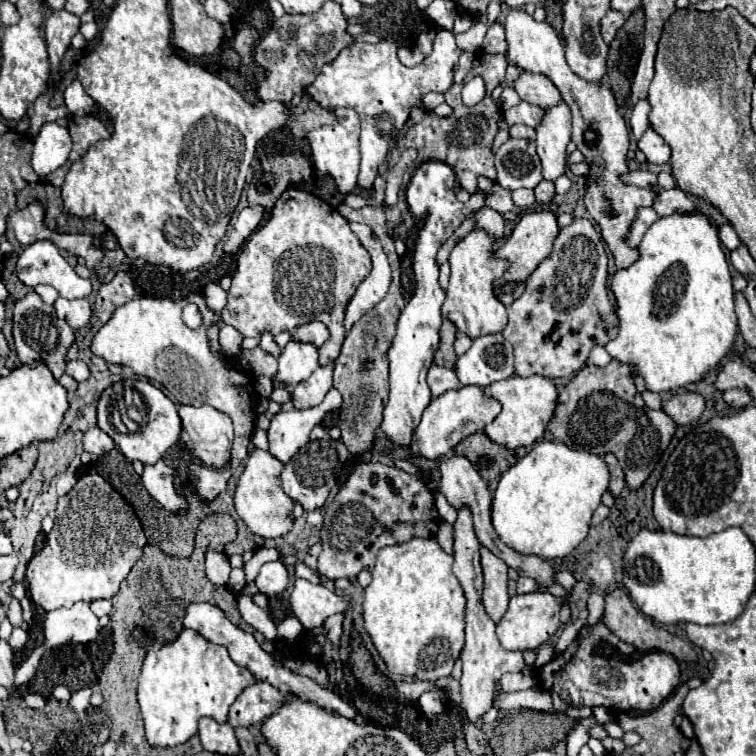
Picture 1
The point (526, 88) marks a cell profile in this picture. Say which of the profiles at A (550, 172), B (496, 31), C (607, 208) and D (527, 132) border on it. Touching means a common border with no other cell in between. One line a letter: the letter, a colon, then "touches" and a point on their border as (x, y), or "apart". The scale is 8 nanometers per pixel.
A: touches (552, 104)
B: apart
C: touches (547, 78)
D: apart

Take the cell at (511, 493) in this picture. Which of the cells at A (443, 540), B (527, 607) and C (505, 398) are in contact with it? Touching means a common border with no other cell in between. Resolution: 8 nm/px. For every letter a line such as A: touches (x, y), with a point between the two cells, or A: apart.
A: apart
B: apart
C: touches (533, 443)

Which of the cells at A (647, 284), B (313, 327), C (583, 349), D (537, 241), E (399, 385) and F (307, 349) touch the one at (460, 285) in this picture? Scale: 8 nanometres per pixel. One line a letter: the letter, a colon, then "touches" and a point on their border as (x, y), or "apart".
A: apart
B: apart
C: touches (507, 319)
D: touches (499, 277)
E: touches (441, 306)
F: apart

